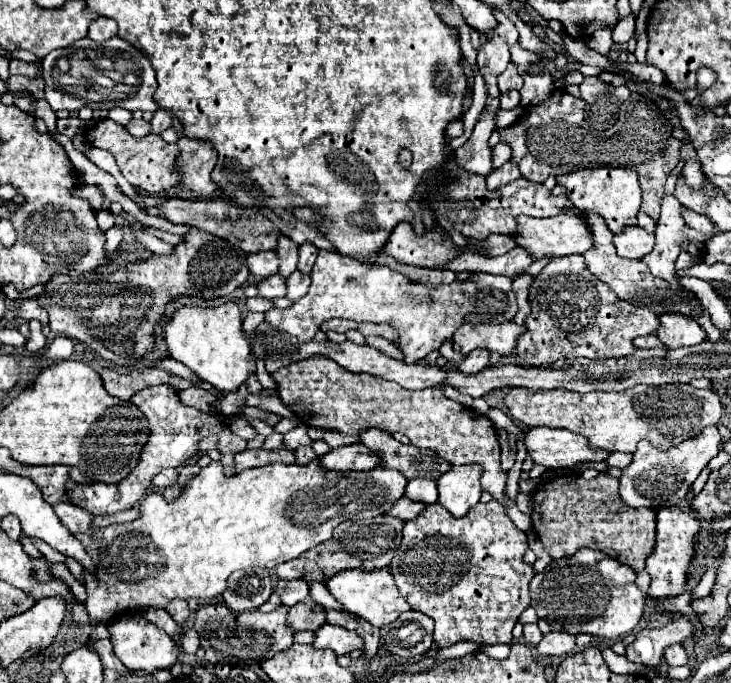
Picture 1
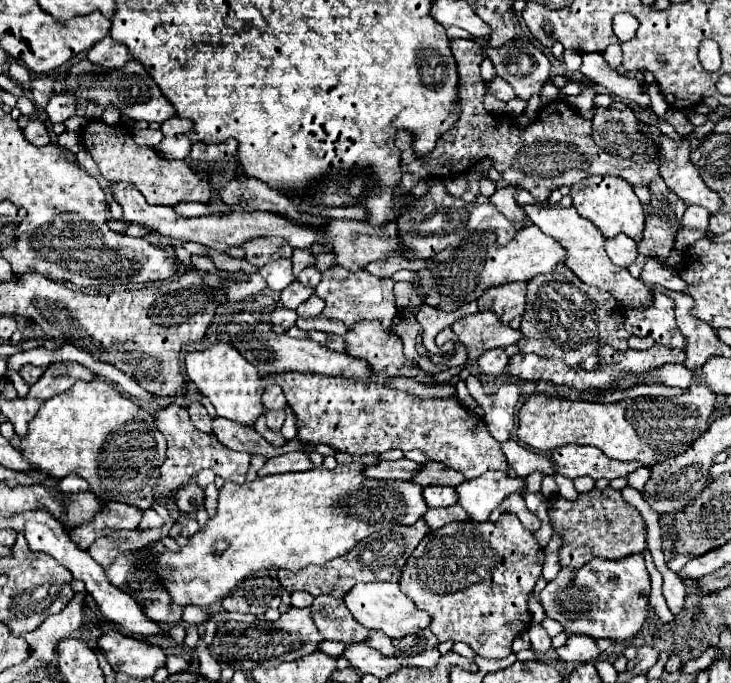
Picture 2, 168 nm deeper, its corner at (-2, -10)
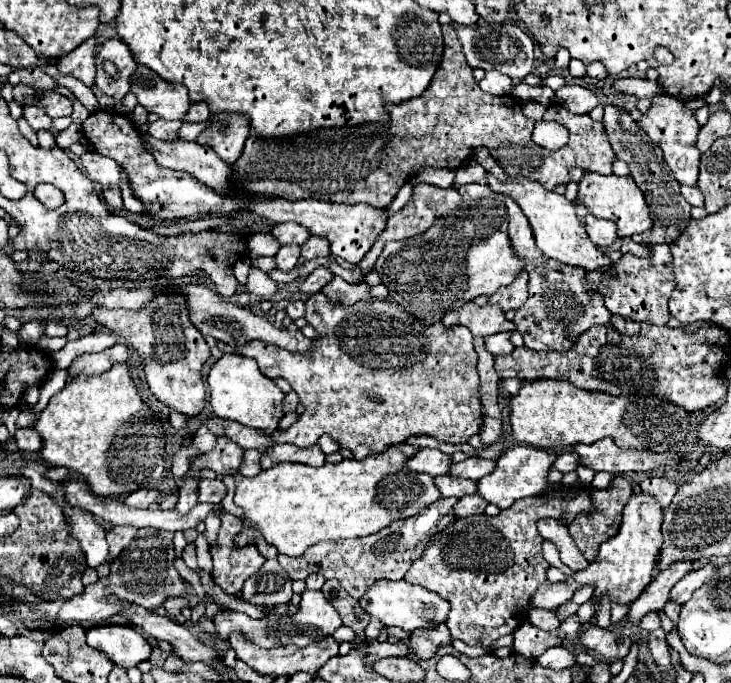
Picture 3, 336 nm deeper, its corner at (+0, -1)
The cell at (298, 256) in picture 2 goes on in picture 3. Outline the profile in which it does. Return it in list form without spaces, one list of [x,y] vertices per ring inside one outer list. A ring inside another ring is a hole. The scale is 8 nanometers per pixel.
[[[312,236],[308,242],[302,244],[302,258],[312,260],[318,256],[330,256],[330,246],[328,246],[328,240],[320,236]]]

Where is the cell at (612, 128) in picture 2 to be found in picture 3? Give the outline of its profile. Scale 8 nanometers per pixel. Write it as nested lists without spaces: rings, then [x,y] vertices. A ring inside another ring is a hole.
[[[604,106],[604,126],[606,126],[614,154],[630,166],[630,176],[634,178],[638,188],[644,192],[650,214],[654,214],[654,226],[650,228],[650,232],[636,234],[632,238],[640,244],[648,244],[648,236],[650,236],[650,242],[656,242],[656,244],[668,242],[668,238],[676,238],[686,228],[686,220],[690,220],[688,214],[692,206],[682,198],[680,184],[676,182],[674,174],[664,164],[662,150],[648,138],[648,134],[626,112],[622,112],[616,106]]]

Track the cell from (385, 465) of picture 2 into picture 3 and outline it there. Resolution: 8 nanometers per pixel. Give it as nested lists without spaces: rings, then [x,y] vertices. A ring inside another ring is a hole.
[[[424,448],[414,458],[410,458],[406,466],[414,472],[426,472],[430,476],[440,476],[440,474],[448,474],[452,466],[452,458],[440,450]]]

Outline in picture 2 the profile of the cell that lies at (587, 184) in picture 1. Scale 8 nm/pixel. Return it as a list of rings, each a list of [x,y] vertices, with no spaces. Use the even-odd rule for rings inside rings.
[[[592,175],[582,179],[578,185],[570,187],[570,197],[574,201],[574,207],[578,213],[586,219],[590,219],[604,237],[616,237],[618,233],[628,235],[630,239],[640,241],[642,239],[642,229],[644,229],[644,213],[638,197],[634,195],[634,187],[626,183],[624,179],[618,177],[600,177]]]

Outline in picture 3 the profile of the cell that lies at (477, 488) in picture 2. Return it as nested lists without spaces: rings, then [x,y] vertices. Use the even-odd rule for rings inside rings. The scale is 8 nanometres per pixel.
[[[520,444],[512,446],[498,458],[496,470],[492,474],[484,476],[482,480],[478,480],[478,494],[484,500],[488,500],[490,504],[496,504],[502,510],[512,506],[520,498],[538,496],[548,486],[548,472],[550,472],[550,468],[552,468],[556,458],[558,458],[556,452],[530,448],[530,446],[520,446]]]

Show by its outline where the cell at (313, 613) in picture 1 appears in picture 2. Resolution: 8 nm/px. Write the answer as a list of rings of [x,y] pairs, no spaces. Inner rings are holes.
[[[330,595],[316,597],[310,615],[318,631],[322,631],[324,639],[354,643],[354,641],[364,641],[370,633],[366,627],[354,621],[342,599],[334,599]]]

